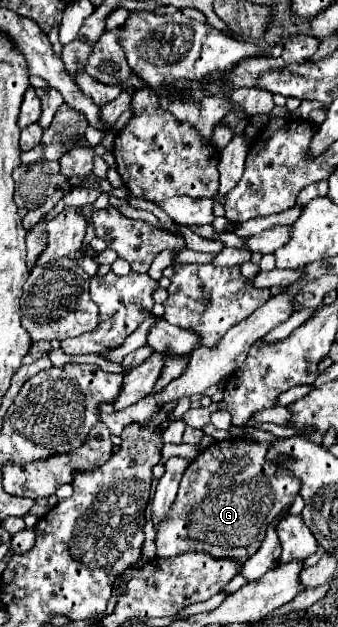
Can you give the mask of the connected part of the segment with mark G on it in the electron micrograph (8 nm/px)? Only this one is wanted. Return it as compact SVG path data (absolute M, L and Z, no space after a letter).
M227 438L213 442L185 470L179 492L163 522L155 526L159 558L183 552L207 552L215 558L249 560L261 546L269 522L299 494L301 482L283 466L267 462L269 442Z

